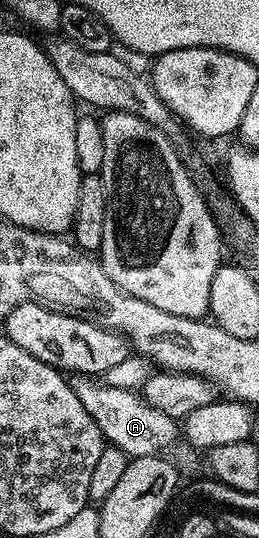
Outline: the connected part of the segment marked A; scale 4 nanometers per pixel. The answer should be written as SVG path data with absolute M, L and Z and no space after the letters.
M73 375L69 382L86 412L99 426L105 441L133 458L159 457L180 438L177 421L149 404L137 391L114 388L85 375Z

